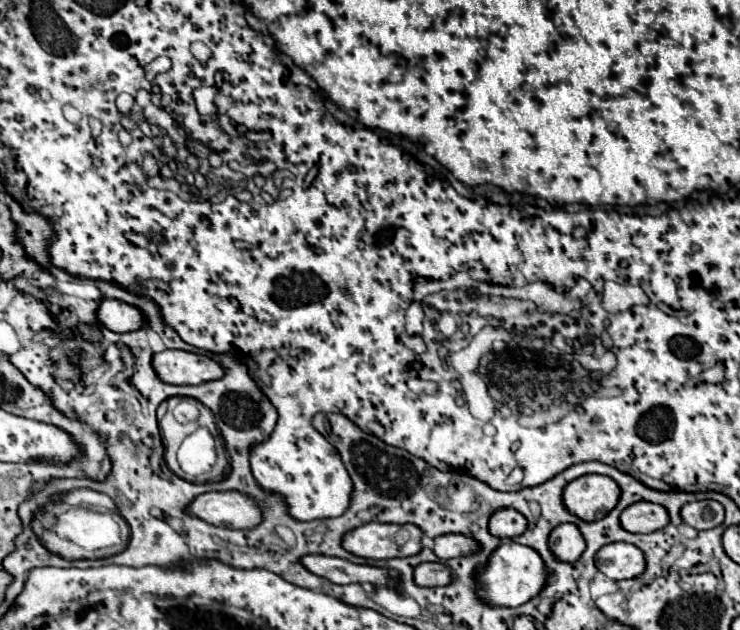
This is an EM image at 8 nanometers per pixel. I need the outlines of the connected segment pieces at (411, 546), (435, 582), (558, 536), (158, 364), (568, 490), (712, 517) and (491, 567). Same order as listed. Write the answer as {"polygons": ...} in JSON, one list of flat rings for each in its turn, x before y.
{"polygons":[[[367,523,347,531,341,539,341,547,357,557,393,559,417,555,421,551,421,537,419,527]],[[419,563,413,569,413,581,419,587,441,587,451,581,451,571,441,563]],[[563,523,551,531,549,549,555,555,555,559,559,559,563,563,575,563,581,557,581,553,585,551,585,543,575,525]],[[165,349,151,357,151,365,163,383,195,385,207,379,219,379,223,367,205,355]],[[583,475,563,489,563,505,583,521,603,519,619,501,619,485,605,475]],[[693,501,681,507,679,511,685,525,701,531,701,529,713,529,719,523,723,523,723,507,717,501]],[[503,539,501,545,489,555,487,563,475,571,477,579,477,597,495,607,519,607,533,599,545,585,547,569,543,565,543,559,537,551,531,547,523,547,511,539]]]}

